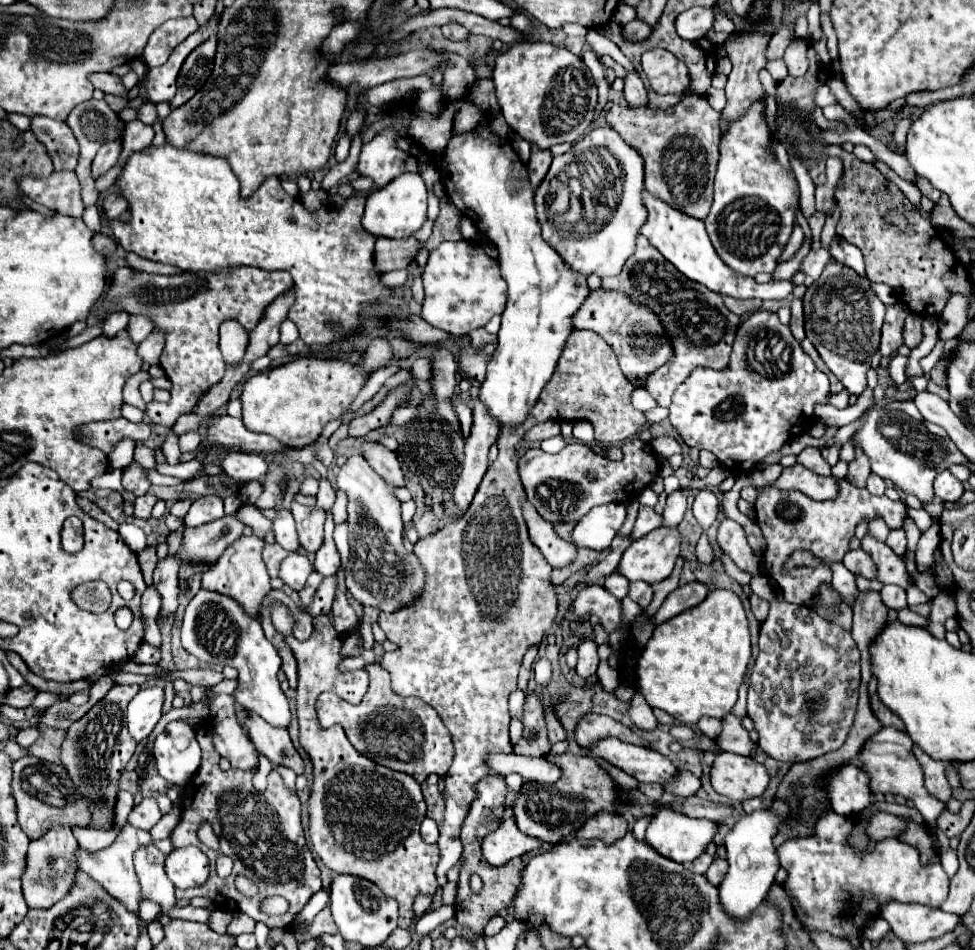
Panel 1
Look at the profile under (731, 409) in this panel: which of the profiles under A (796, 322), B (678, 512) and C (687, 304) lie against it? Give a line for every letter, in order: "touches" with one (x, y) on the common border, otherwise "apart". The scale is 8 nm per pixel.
A: touches (792, 333)
B: apart
C: touches (706, 366)

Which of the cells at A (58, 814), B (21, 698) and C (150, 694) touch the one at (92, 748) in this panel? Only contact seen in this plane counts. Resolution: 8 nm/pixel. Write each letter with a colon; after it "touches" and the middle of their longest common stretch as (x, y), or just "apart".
A: touches (78, 790)
B: apart
C: touches (125, 718)

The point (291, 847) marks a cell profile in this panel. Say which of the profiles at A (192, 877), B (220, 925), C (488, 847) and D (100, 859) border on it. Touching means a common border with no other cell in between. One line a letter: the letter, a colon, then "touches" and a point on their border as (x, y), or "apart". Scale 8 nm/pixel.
A: touches (207, 860)
B: touches (225, 909)
C: apart
D: touches (172, 842)

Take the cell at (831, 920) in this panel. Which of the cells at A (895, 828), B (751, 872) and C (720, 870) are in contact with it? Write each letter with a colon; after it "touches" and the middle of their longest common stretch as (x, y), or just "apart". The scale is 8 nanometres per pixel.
A: touches (887, 837)
B: touches (777, 857)
C: apart

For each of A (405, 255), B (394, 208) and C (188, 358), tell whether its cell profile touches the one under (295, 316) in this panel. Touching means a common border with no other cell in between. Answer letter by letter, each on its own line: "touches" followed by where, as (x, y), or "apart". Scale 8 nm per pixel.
A: touches (372, 257)
B: touches (361, 219)
C: touches (244, 266)

